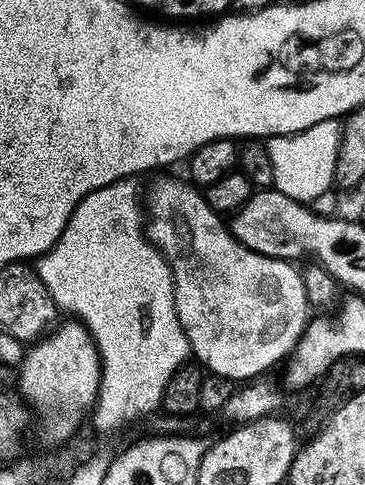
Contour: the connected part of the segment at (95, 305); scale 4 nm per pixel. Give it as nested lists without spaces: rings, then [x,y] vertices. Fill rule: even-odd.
[[[132,178],[119,180],[110,186],[102,186],[90,194],[86,194],[86,198],[82,198],[82,202],[78,202],[78,206],[70,214],[70,222],[66,222],[58,242],[54,242],[51,250],[45,252],[34,264],[36,273],[42,278],[46,290],[50,290],[57,309],[61,313],[69,312],[72,315],[69,317],[75,318],[83,324],[92,336],[92,341],[96,343],[96,353],[100,355],[100,393],[97,394],[95,405],[90,413],[90,424],[92,420],[94,427],[109,428],[112,432],[134,423],[135,420],[142,419],[143,416],[145,418],[151,417],[160,408],[160,399],[166,390],[166,382],[170,382],[173,374],[182,367],[190,356],[187,336],[183,332],[182,326],[179,325],[178,314],[175,312],[174,282],[171,270],[168,268],[163,254],[151,243],[145,232],[146,212],[142,207],[142,192],[136,189],[136,183],[137,181]]]

